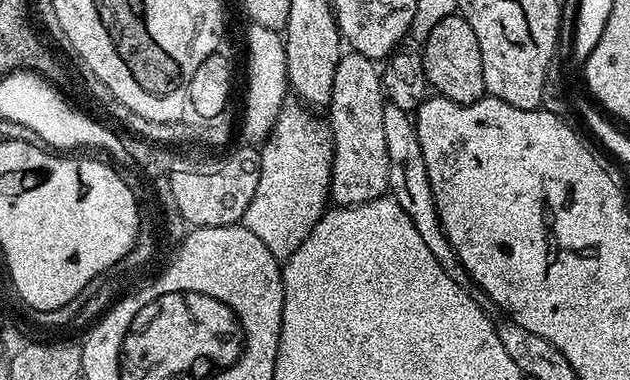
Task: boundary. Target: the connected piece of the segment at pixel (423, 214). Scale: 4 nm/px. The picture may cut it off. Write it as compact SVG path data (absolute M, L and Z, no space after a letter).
M387 103L384 106L384 139L388 145L388 192L404 209L404 214L412 218L412 226L416 226L420 238L428 245L428 251L444 266L448 278L452 282L463 286L471 283L470 275L458 263L458 256L454 252L448 234L442 229L442 223L436 210L436 202L432 194L432 182L428 182L428 166L424 162L424 150L420 150L420 138L415 121L411 113L400 110L399 106Z

